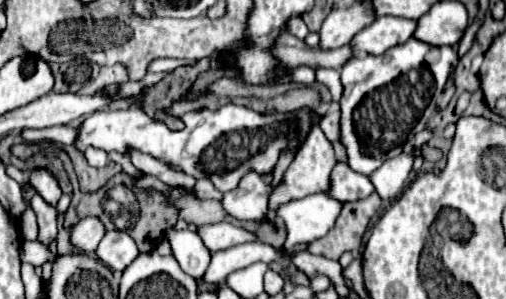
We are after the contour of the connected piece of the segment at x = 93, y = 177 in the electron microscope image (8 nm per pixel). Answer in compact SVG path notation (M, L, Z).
M69 147L69 157L71 157L73 165L75 165L75 173L79 177L79 185L81 185L83 191L97 191L99 187L103 187L107 183L109 177L113 177L117 171L121 171L117 163L109 163L103 169L89 167L89 163L85 161L83 153L77 151L77 147Z

